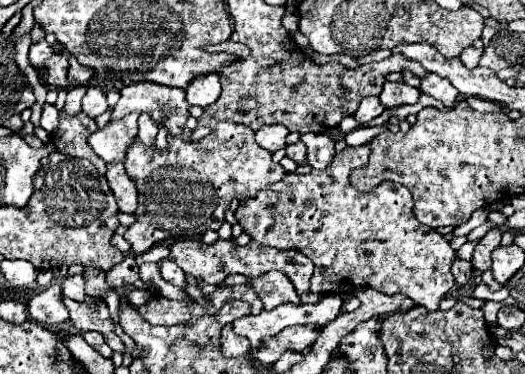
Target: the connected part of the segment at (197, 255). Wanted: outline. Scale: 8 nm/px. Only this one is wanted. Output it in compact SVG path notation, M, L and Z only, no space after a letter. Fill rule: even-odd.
M183 239L183 241L173 243L169 249L171 249L173 261L187 275L193 275L195 279L203 279L205 283L221 283L231 273L257 277L257 275L263 275L265 271L279 269L279 271L285 271L285 275L289 275L289 279L297 287L299 295L309 291L309 279L311 279L311 273L313 273L313 263L305 255L301 255L299 251L279 251L279 249L271 249L271 247L263 249L255 241L251 241L245 247L239 247L235 243L235 239L219 239L213 245L205 245L199 239L191 239L191 241Z

